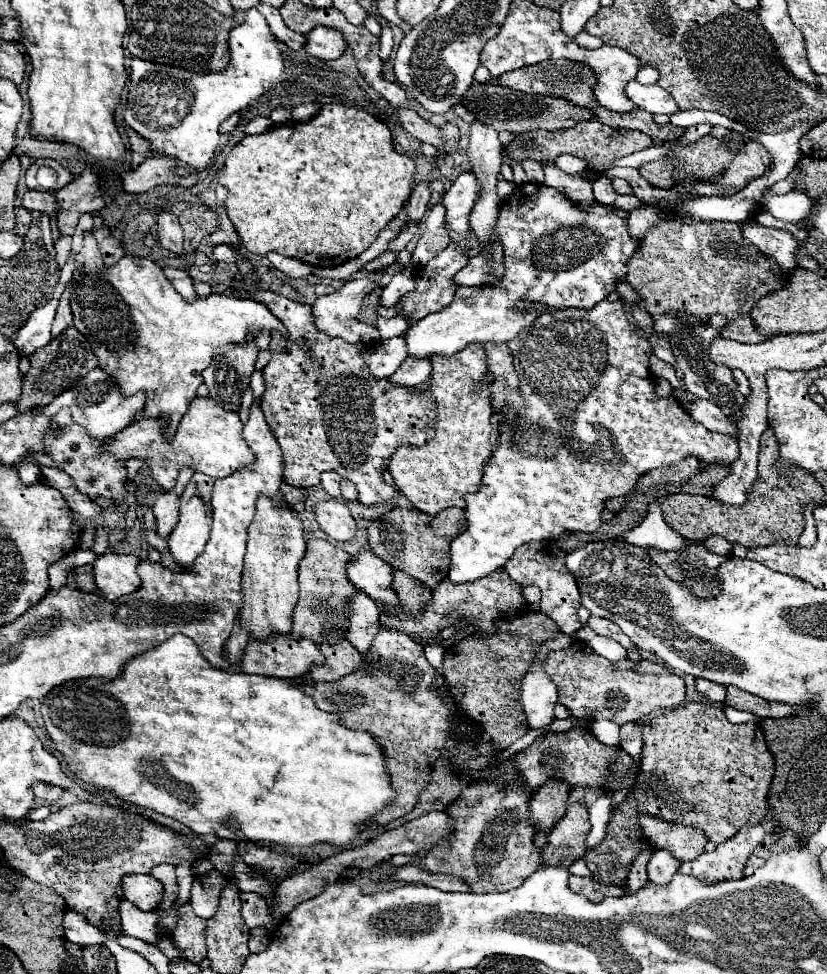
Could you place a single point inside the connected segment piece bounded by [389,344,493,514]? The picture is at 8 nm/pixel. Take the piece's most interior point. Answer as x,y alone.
436,476

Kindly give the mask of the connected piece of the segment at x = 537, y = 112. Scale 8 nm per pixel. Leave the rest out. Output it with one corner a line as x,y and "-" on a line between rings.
475,82
469,90
467,96
463,98
463,106
483,124
493,126
497,132
509,130
513,134
529,132
529,130
565,130
571,128
579,122
591,120
593,110
585,106
577,106
567,102
565,98
555,98
555,96
537,96
537,94
525,94
519,90
511,90
505,86
497,84
479,84

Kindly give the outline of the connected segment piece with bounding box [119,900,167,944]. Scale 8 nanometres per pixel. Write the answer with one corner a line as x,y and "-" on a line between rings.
123,900
119,904
119,918
121,918
123,934
135,936
135,938
145,940
145,942
151,942
151,944
157,942
157,922
165,914
167,912
161,912
161,914
143,912
135,904
131,904
129,900

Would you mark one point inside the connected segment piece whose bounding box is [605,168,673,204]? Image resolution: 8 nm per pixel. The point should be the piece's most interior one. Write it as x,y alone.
648,194

